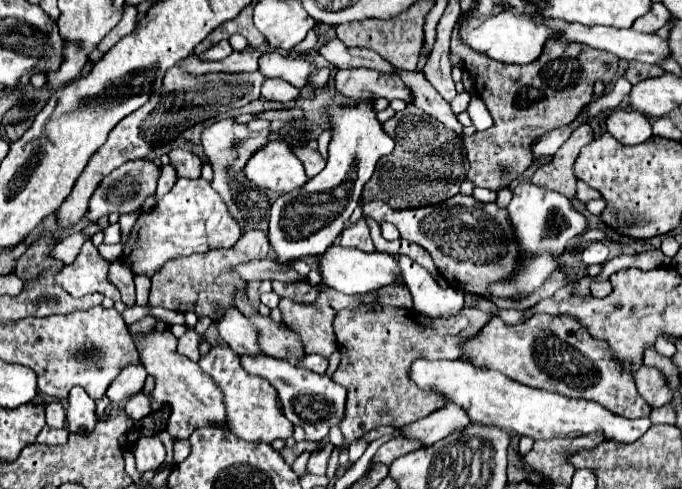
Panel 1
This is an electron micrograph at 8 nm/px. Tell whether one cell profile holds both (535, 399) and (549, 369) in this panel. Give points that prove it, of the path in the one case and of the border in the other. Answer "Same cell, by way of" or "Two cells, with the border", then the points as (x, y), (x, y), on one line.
Two cells, with the border (490, 369), (502, 372), (504, 376), (517, 380), (520, 384), (524, 384), (524, 386), (555, 392), (568, 398), (591, 400), (594, 403)

